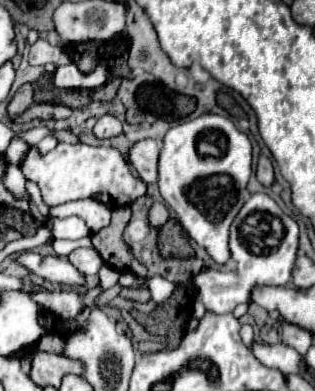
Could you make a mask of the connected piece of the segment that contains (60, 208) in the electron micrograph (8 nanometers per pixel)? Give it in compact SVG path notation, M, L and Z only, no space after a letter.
M95 199L69 201L69 203L63 203L63 205L55 205L55 207L51 207L49 213L51 213L51 217L77 215L87 223L89 231L93 231L93 233L107 227L109 221L111 221L111 207L103 205L101 201L95 201Z

